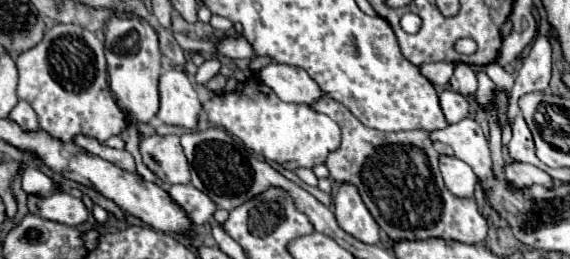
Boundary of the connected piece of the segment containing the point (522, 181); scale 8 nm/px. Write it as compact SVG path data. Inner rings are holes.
M511 161L511 163L505 163L503 169L505 169L507 179L513 181L513 183L517 183L517 185L521 185L521 187L523 187L523 185L533 185L533 183L545 185L545 187L553 187L551 177L549 177L545 171L537 169L535 165Z

